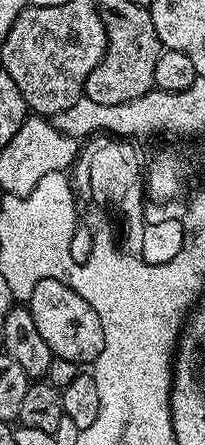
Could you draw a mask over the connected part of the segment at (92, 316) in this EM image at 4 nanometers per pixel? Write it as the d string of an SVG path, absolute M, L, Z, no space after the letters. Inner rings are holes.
M55 279L40 281L40 285L32 289L28 306L32 321L36 321L36 329L40 329L40 337L48 341L48 349L55 357L79 365L90 365L104 349L104 329L96 309L92 309L92 305L88 305L88 301L84 301L84 297L68 285Z

